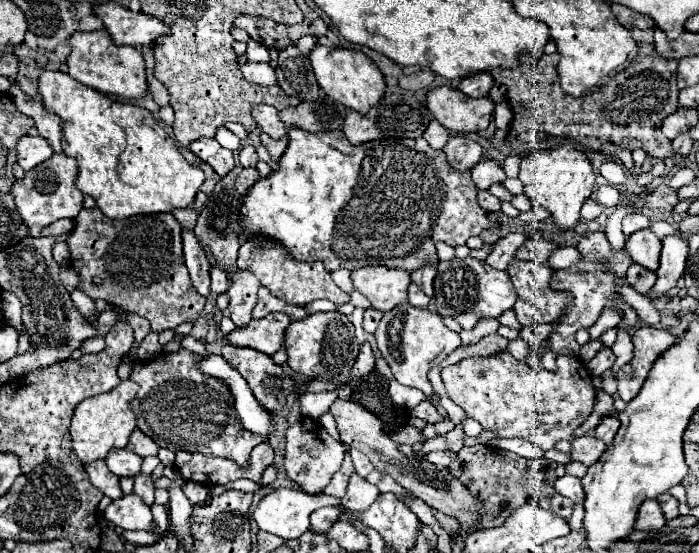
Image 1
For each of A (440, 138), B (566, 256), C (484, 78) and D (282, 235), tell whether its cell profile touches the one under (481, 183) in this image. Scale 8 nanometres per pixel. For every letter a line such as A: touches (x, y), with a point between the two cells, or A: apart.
A: apart
B: apart
C: apart
D: touches (472, 181)

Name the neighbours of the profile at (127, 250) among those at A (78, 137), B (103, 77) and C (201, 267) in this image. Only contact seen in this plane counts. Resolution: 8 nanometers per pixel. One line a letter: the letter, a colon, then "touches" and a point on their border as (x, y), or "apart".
A: touches (129, 216)
B: apart
C: touches (187, 268)

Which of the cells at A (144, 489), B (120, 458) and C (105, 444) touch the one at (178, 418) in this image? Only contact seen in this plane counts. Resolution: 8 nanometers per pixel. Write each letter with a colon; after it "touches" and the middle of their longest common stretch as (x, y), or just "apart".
A: apart
B: apart
C: touches (131, 399)

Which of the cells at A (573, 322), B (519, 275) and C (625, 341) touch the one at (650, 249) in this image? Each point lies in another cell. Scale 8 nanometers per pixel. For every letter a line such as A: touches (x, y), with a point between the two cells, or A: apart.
A: touches (629, 254)
B: apart
C: apart

